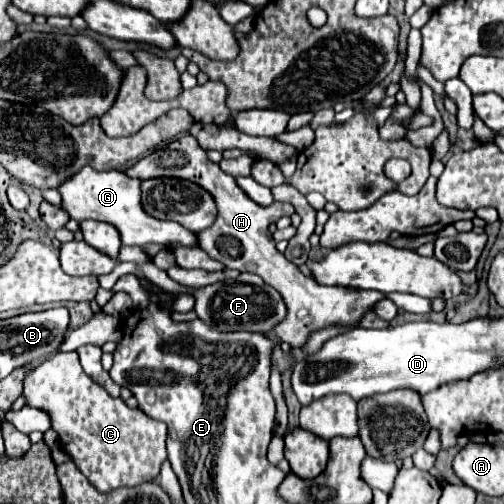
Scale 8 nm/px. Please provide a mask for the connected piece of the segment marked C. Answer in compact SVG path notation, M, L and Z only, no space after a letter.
M55 352L45 362L37 364L23 380L23 394L27 404L33 408L39 408L49 414L51 430L59 434L61 446L65 454L75 462L75 466L87 476L87 480L103 494L113 492L123 486L139 486L145 482L153 482L159 476L163 460L167 460L165 450L165 438L167 438L167 426L163 422L157 422L149 418L139 408L129 408L121 398L113 398L107 394L105 388L101 388L97 382L93 382L81 368L77 352Z

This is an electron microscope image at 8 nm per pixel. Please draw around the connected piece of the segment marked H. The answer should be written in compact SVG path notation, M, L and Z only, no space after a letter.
M183 134L181 138L173 140L169 146L151 152L143 160L139 160L135 166L127 170L129 176L147 180L147 178L159 178L159 176L171 176L171 178L183 178L197 182L207 192L213 194L219 218L217 222L207 228L205 232L199 232L199 248L203 248L213 260L219 260L225 264L225 268L235 268L239 272L251 272L261 276L269 286L279 290L283 294L283 300L287 304L287 320L279 322L275 326L275 334L279 340L291 344L291 348L303 348L303 344L309 340L311 332L323 330L327 326L345 326L345 328L357 328L361 322L361 316L367 314L367 310L383 298L381 292L375 290L351 290L351 288L339 288L339 286L321 286L313 278L307 278L299 272L299 268L291 262L287 262L285 256L275 248L275 240L269 234L269 226L275 224L281 216L291 216L291 204L287 202L273 202L271 206L259 206L255 204L245 192L235 184L235 178L219 170L219 164L213 164L205 150L199 146L197 138L191 134Z

